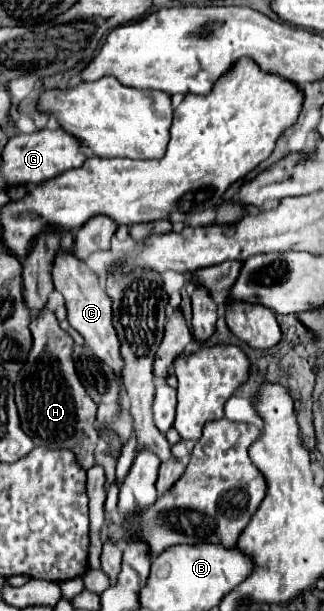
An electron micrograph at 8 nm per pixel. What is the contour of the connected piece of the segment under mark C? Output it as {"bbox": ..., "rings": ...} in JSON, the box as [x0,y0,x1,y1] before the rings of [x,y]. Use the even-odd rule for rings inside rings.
{"bbox":[54,254,122,376],"rings":[[[60,254],[54,260],[54,288],[64,296],[66,300],[66,310],[68,310],[68,322],[74,330],[80,332],[80,336],[86,340],[86,344],[92,348],[92,352],[106,362],[114,374],[122,376],[122,356],[120,356],[120,342],[116,336],[116,330],[112,326],[112,302],[110,296],[106,294],[100,278],[78,258],[72,254]]]}

